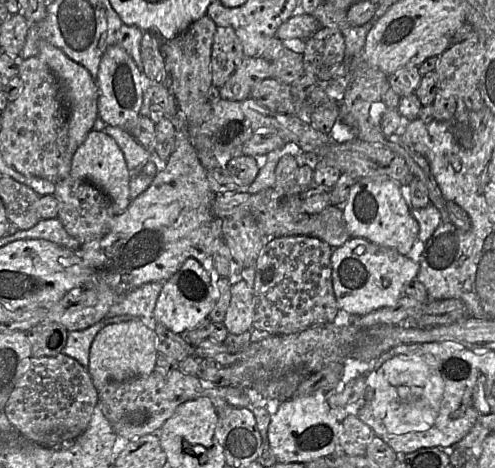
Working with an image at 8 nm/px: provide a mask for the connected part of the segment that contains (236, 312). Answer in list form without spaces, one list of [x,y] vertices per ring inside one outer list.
[[[244,280],[232,285],[231,302],[223,321],[228,332],[240,335],[253,329],[256,296]]]

